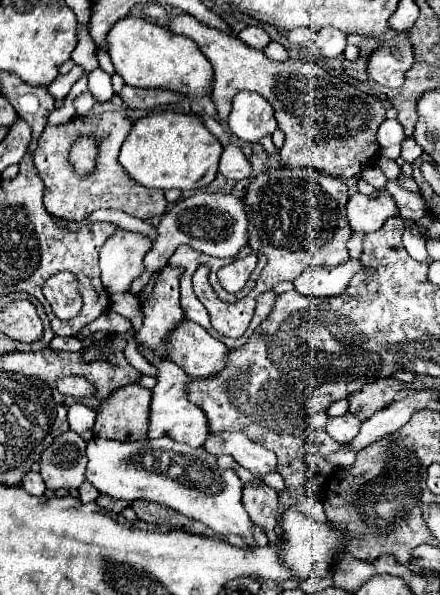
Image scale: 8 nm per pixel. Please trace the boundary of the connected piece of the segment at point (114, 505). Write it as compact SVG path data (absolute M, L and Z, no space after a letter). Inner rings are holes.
M103 494L97 498L97 504L99 504L101 508L111 510L111 512L117 512L117 514L119 514L119 512L121 512L125 506L129 506L127 502L119 502L119 500L107 498L107 496L103 496Z

